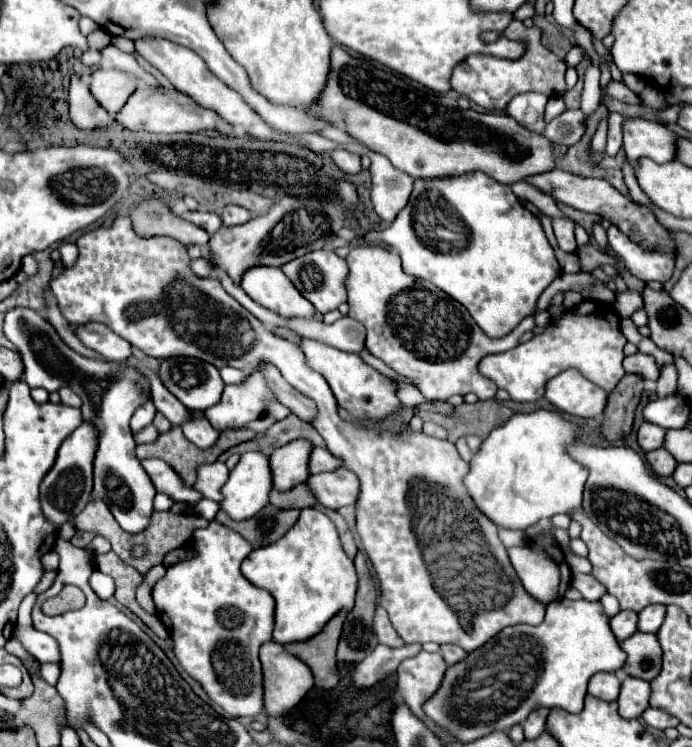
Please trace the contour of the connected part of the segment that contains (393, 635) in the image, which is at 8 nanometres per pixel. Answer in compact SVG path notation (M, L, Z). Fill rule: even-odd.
M377 606L373 630L375 630L375 634L377 634L377 638L379 638L381 644L385 644L385 646L403 646L401 636L395 632L395 628L393 628L387 612L381 606Z

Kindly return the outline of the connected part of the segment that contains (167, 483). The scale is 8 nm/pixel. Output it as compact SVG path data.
M149 458L149 460L143 460L141 466L151 476L157 492L171 496L175 502L197 504L201 500L201 494L193 486L185 486L181 476L177 476L177 472L173 472L173 468L169 468L169 464L165 464L163 460Z

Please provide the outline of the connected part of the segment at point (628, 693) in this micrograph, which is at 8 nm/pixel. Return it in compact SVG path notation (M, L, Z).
M627 676L621 684L619 714L625 718L639 718L649 708L649 682Z

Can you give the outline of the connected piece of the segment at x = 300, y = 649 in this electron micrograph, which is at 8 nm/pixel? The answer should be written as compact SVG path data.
M345 610L337 612L327 624L325 628L311 636L309 640L297 642L297 644L287 644L287 652L291 652L293 656L301 658L315 676L315 686L317 688L335 688L339 682L339 674L337 674L337 642L341 636L341 628L345 622Z

